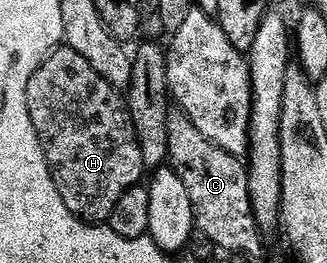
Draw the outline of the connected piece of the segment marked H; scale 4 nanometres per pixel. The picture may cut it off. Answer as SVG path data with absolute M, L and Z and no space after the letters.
M60 46L30 78L26 107L28 120L40 139L40 149L48 163L48 175L52 177L64 205L77 220L89 226L103 225L108 219L111 221L120 201L146 175L140 139L136 137L136 125L126 107L125 97L92 69L89 60L72 48Z

